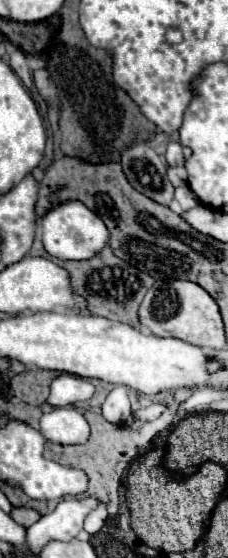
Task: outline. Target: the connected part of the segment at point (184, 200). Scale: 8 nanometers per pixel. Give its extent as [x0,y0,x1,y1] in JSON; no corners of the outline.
[175,186,199,210]

